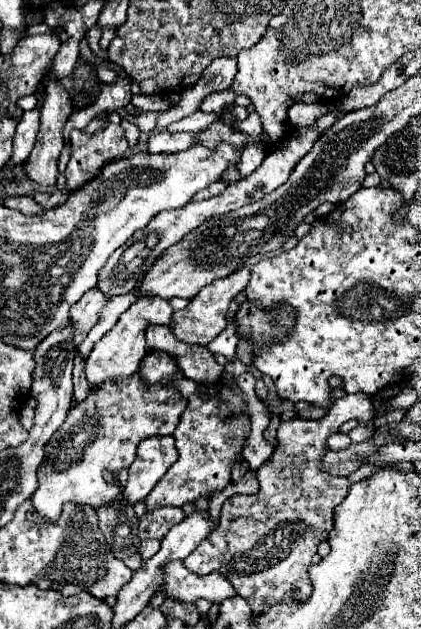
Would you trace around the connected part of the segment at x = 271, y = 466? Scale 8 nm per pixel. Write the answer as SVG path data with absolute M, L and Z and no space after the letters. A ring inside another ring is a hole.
M345 394L341 400L335 400L329 412L319 420L291 420L283 422L277 430L277 448L273 456L263 462L257 470L259 494L255 496L231 496L221 510L221 524L215 532L211 532L185 560L183 564L197 574L221 572L235 586L237 594L247 598L253 606L253 612L261 612L261 604L267 600L271 604L279 600L305 600L307 588L301 588L301 580L307 582L307 568L311 558L317 554L317 544L327 540L333 528L335 508L341 504L349 490L349 478L331 476L321 468L321 456L327 450L327 438L339 430L339 426L351 418L371 418L373 420L373 404L367 394Z

